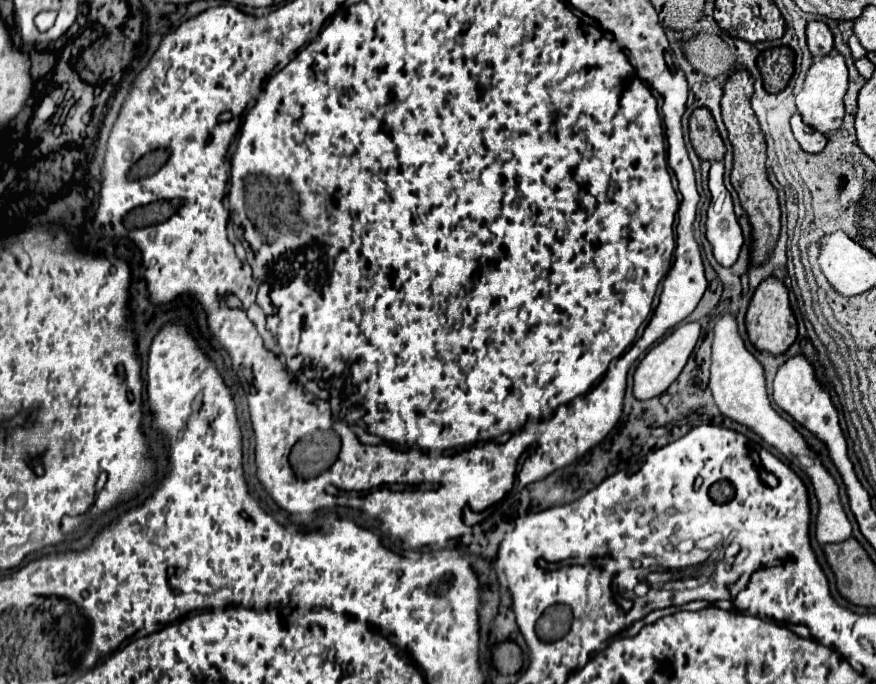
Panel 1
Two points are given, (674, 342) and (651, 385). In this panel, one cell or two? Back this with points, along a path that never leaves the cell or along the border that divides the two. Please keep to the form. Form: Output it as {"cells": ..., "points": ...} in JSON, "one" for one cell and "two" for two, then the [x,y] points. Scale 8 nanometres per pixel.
{"cells":"one","points":[[666,365]]}

